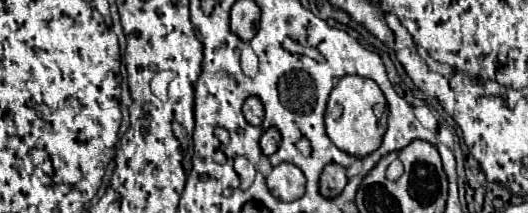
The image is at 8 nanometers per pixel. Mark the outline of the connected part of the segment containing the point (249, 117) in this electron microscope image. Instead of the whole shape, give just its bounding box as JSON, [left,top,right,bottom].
[243,96,263,126]

